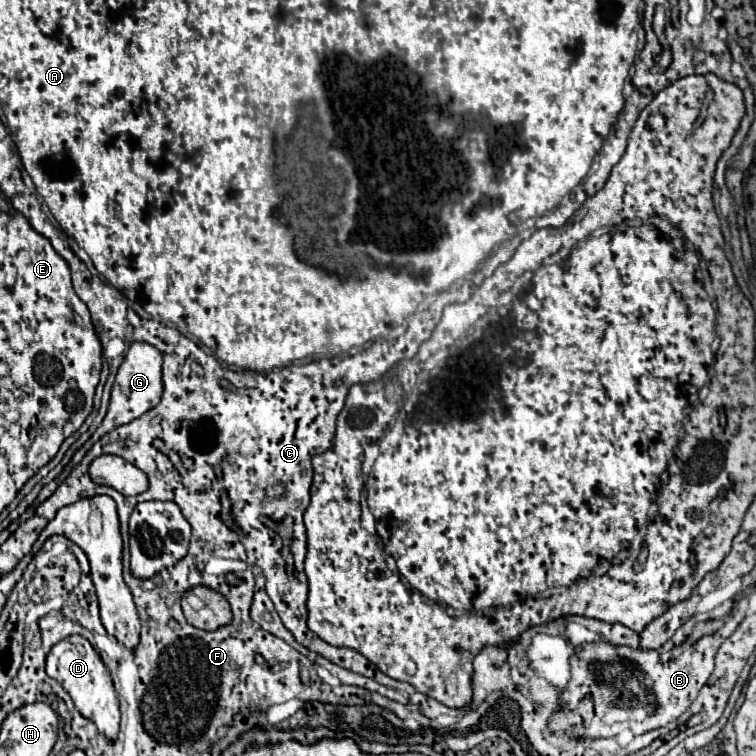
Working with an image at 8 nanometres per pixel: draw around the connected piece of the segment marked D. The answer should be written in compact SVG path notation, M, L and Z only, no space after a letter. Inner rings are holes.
M69 635L69 637L61 639L59 643L55 643L47 655L47 675L61 683L61 687L71 695L79 713L83 717L91 719L107 739L117 737L119 717L121 717L117 691L113 687L111 675L103 663L101 655L93 649L93 645L85 637Z

